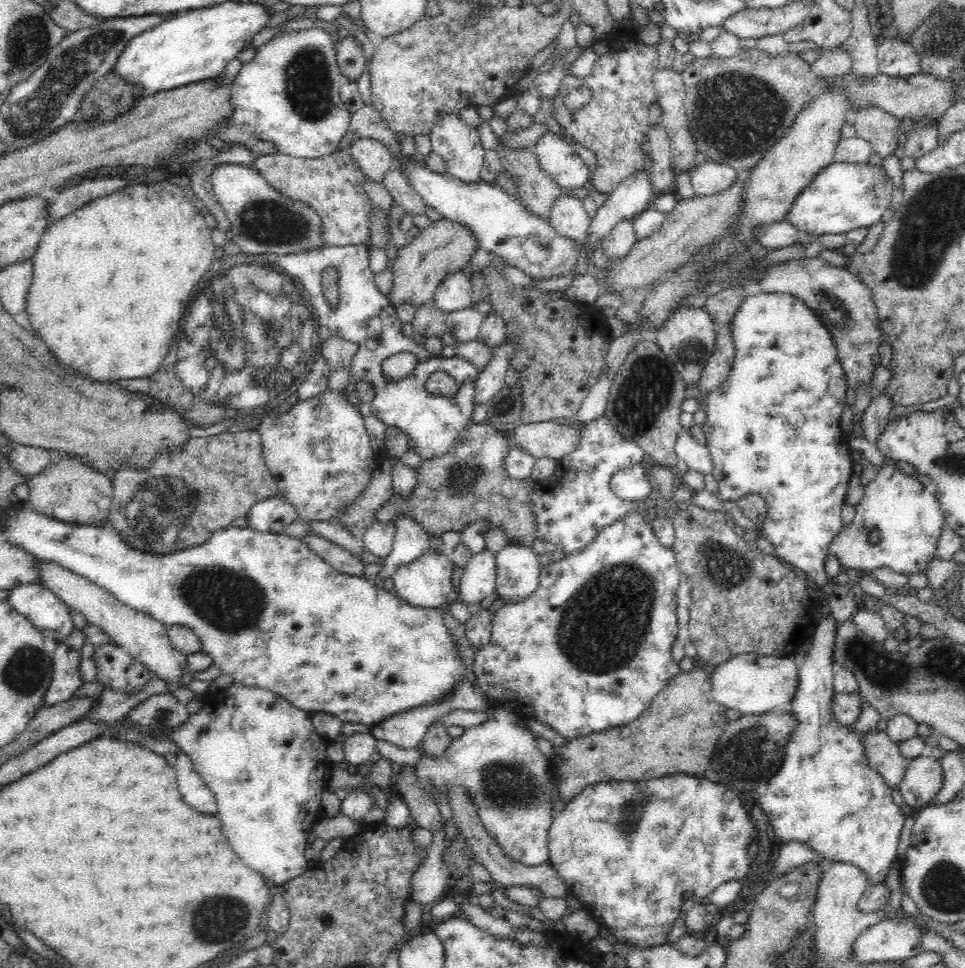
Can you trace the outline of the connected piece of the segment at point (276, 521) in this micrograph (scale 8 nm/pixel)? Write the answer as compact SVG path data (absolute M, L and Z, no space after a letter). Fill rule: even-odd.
M274 495L252 506L247 514L247 525L260 532L282 534L286 526L299 519L290 503Z

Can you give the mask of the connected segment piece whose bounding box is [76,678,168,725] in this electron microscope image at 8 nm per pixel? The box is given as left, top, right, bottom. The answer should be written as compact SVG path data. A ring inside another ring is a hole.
M156 678L134 696L123 696L123 694L104 689L101 697L97 699L97 703L91 708L92 710L78 718L76 722L94 725L114 725L122 721L128 715L128 712L133 710L145 698L164 692L168 692L168 688L160 679Z

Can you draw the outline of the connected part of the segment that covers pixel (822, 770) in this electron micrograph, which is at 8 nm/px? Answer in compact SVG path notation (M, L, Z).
M826 606L826 613L816 622L806 655L799 662L799 688L795 700L788 708L798 718L799 726L788 740L782 768L762 790L760 804L776 830L780 844L798 839L824 858L857 866L866 875L868 886L877 886L885 882L894 862L898 860L896 850L908 813L894 803L891 798L892 788L867 763L862 746L864 735L858 735L850 728L842 727L836 722L832 712L838 626L838 622Z

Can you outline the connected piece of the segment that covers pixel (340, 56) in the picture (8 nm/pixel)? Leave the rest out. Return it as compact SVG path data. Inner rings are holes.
M352 37L340 38L335 44L337 63L346 81L358 82L367 68L367 57L362 51L362 45Z

